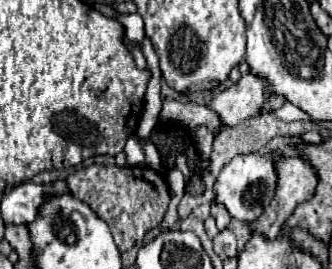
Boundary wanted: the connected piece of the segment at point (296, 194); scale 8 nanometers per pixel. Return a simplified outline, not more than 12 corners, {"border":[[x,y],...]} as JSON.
{"border":[[278,158],[278,184],[272,202],[250,234],[266,240],[280,236],[280,226],[296,204],[316,188],[316,174],[302,158]]}

